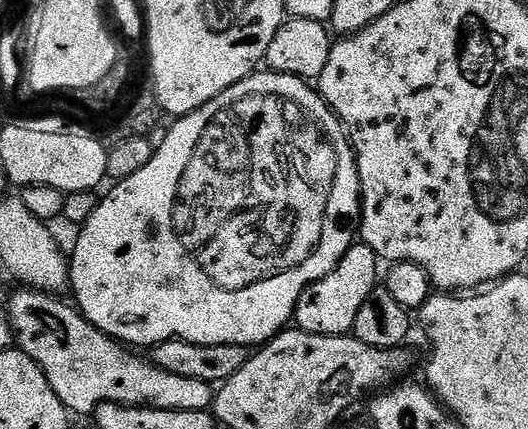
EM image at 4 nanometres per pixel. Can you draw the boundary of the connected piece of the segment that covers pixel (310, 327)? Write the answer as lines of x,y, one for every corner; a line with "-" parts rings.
355,242
354,246
348,249
348,253
344,253
344,257
338,262
336,269
332,273
328,273
328,277
316,281
304,289
304,293
294,310
293,322
296,324
297,330
317,335
351,334
356,325
356,317
360,317
360,309
364,309
364,305
370,302
379,286
380,271
378,275
378,266
380,266
380,260
375,251
367,243

